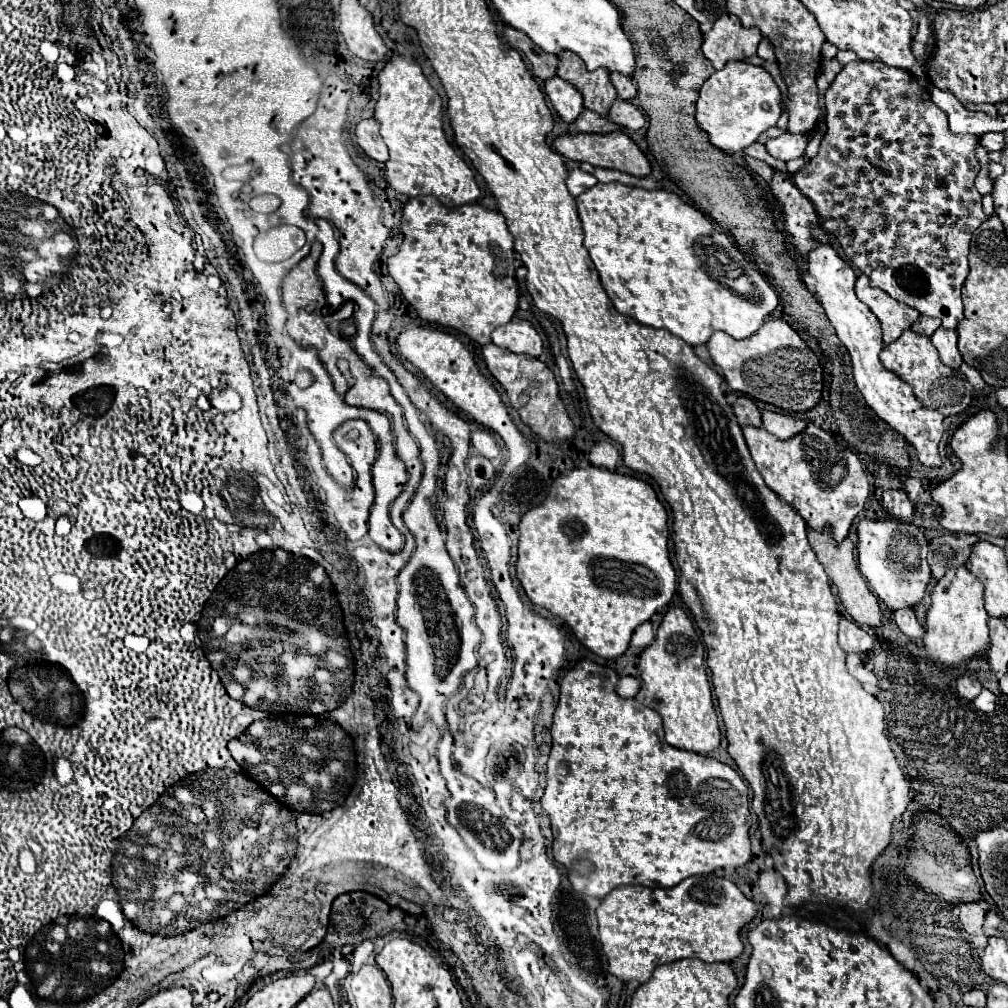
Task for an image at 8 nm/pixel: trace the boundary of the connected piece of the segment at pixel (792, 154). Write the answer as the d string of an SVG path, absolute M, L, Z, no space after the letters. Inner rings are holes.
M781 133L779 137L775 139L769 139L765 143L765 149L775 157L775 159L781 159L781 161L791 161L791 159L797 159L803 155L807 147L807 135L793 135L793 133Z

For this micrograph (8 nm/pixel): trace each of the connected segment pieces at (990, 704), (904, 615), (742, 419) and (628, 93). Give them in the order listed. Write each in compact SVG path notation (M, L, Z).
M983 689L983 691L977 695L977 699L973 699L973 703L975 703L975 707L977 707L979 711L991 713L991 711L995 709L995 695L993 695L989 689Z
M901 609L901 611L895 611L895 613L893 613L893 619L895 619L897 627L899 627L905 635L909 635L909 637L913 637L913 639L923 637L923 629L921 629L921 625L919 625L917 619L915 619L913 609Z
M739 397L733 405L733 411L735 411L735 417L741 427L745 427L745 425L761 427L761 411L749 397Z
M611 73L611 83L613 87L617 89L617 97L619 99L625 99L625 101L631 101L637 97L637 85L633 83L633 79L625 77L625 75L619 75L619 73Z

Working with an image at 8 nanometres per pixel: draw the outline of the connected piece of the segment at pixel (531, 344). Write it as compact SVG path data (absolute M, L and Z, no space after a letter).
M513 319L509 325L497 327L491 339L497 347L503 347L511 353L525 353L531 357L539 357L543 351L543 339L529 321Z

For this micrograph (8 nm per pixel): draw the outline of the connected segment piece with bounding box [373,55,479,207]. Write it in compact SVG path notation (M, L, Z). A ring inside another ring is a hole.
M401 55L389 57L379 71L379 99L373 119L379 121L381 137L389 147L391 159L387 167L387 183L407 197L435 195L443 205L457 207L479 199L479 187L469 165L447 143L441 123L441 97L425 79L415 59Z

